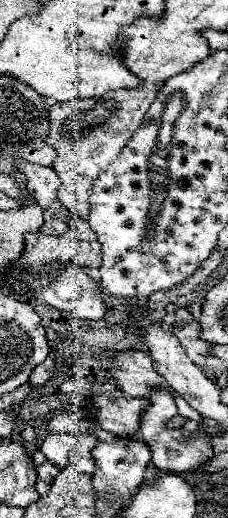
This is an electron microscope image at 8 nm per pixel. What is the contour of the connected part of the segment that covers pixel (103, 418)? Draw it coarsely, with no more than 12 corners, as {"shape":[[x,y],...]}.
{"shape":[[94,394],[98,424],[118,436],[138,436],[144,398]]}

